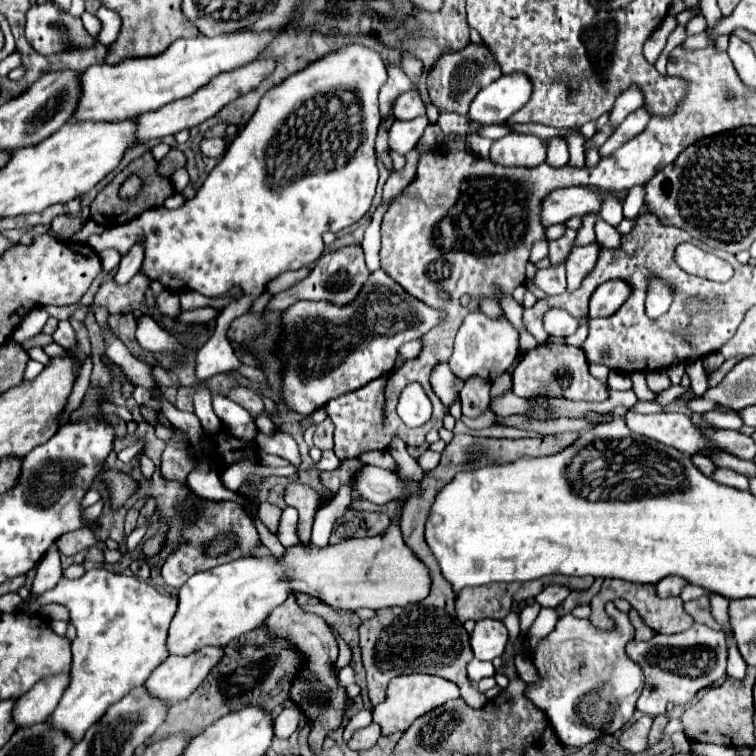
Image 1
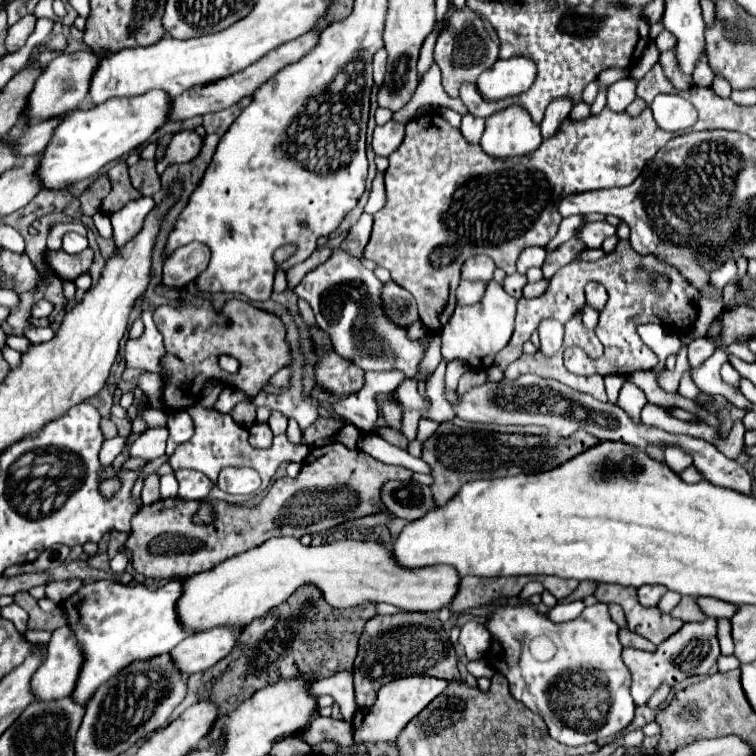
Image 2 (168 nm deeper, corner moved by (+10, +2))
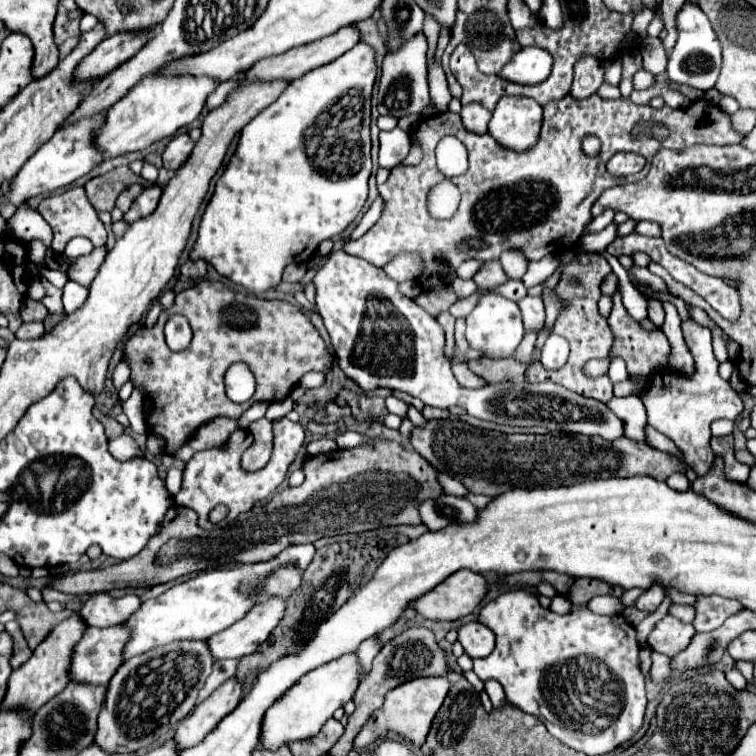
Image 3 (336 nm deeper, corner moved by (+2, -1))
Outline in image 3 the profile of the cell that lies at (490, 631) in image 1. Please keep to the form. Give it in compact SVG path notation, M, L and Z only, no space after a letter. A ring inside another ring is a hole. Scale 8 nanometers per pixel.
M478 621L458 627L458 641L462 643L464 653L468 657L470 655L484 655L486 657L494 649L494 633Z

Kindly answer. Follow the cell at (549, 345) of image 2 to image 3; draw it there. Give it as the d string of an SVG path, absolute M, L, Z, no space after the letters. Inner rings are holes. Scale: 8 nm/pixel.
M550 335L546 345L542 347L542 367L544 369L550 369L550 371L556 371L560 367L564 367L564 363L568 361L568 341L562 339L560 335Z

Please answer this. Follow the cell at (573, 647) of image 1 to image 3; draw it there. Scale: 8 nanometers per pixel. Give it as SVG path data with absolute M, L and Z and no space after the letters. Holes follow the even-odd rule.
M514 589L514 591L508 591L500 597L496 597L494 601L486 603L478 615L478 621L484 623L486 627L490 627L496 635L496 649L484 657L484 659L476 659L474 661L474 673L482 679L482 681L488 681L488 679L494 679L498 681L502 687L504 687L504 693L506 693L506 701L534 717L538 717L546 729L558 739L562 741L564 745L576 749L576 751L582 751L586 755L606 755L610 751L614 751L616 747L624 745L626 741L630 741L636 731L642 727L642 719L644 719L644 711L646 711L646 683L644 683L644 673L640 671L640 663L638 663L638 651L640 651L640 645L636 641L636 631L634 627L622 617L622 615L596 615L592 613L590 609L586 607L574 607L572 613L568 615L558 615L550 609L544 609L540 603L538 603L538 595L536 593L530 593L528 589Z

